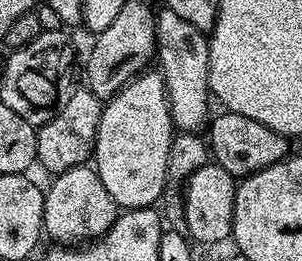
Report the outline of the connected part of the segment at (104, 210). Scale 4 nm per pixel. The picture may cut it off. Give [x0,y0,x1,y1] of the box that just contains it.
[44,165,116,245]

